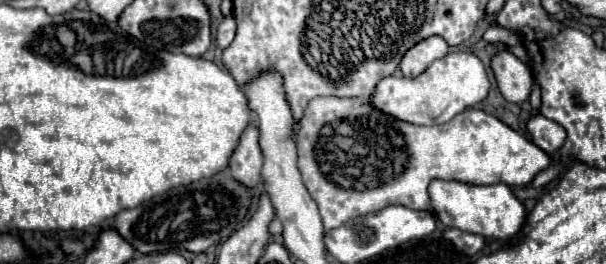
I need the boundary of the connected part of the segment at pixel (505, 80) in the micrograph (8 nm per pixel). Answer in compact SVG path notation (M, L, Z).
M500 51L492 57L492 69L496 73L500 93L506 101L522 105L530 99L534 75L526 63L508 51Z

